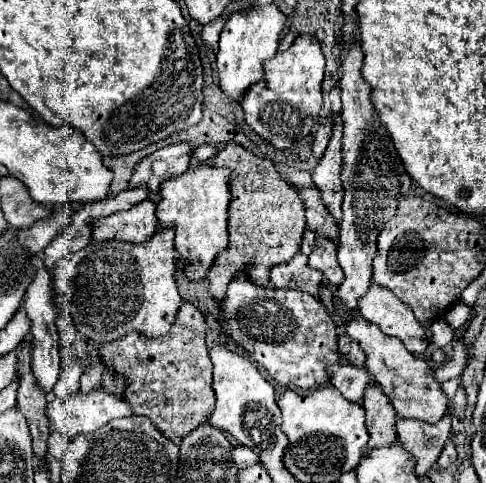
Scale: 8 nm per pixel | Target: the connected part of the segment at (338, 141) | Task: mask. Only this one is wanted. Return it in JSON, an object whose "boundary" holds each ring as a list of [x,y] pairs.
{"boundary":[[[336,115],[336,127],[330,145],[312,173],[314,185],[320,191],[320,201],[330,211],[336,225],[340,225],[342,221],[342,197],[344,197],[340,167],[342,167],[342,121],[340,115]]]}

